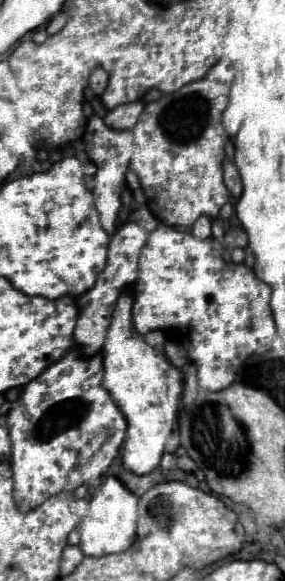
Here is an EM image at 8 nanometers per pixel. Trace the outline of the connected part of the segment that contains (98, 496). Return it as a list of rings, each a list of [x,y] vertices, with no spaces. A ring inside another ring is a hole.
[[[107,478],[93,494],[91,510],[79,526],[81,534],[79,548],[85,556],[95,556],[95,558],[125,552],[131,548],[135,540],[135,528],[137,528],[137,496],[129,492],[117,478]]]

